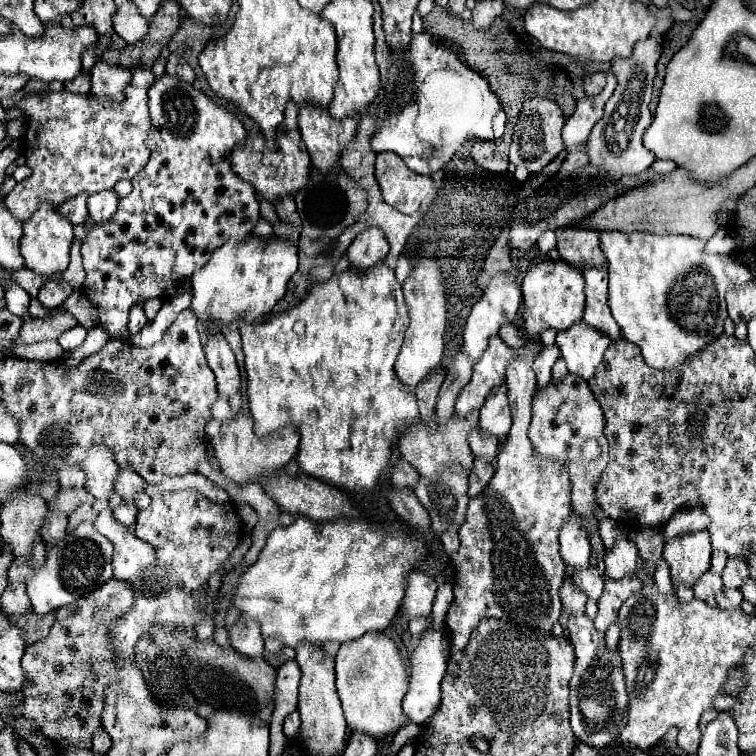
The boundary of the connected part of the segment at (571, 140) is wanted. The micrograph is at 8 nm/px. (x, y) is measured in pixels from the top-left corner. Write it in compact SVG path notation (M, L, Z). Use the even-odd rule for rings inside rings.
M607 73L607 85L605 85L605 89L599 95L583 97L583 99L577 101L575 113L563 125L563 141L565 141L569 151L575 149L579 143L587 141L593 125L601 119L605 103L611 97L611 91L613 91L615 85L617 85L615 75Z

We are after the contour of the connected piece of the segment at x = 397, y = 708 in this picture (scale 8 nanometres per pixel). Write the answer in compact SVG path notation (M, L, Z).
M377 631L365 633L361 639L343 643L335 657L337 693L345 711L349 731L361 731L375 739L397 733L407 717L401 701L409 689L409 675L395 643Z

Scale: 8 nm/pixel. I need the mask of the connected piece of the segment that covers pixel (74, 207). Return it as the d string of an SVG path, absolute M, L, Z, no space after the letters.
M133 67L131 71L131 83L125 91L125 101L123 103L113 103L107 97L97 97L97 95L75 95L69 91L47 91L47 93L27 93L23 95L13 107L19 109L27 117L27 129L23 137L23 155L27 159L27 167L33 171L31 177L25 181L17 183L13 191L5 197L5 207L19 219L27 221L31 213L43 203L59 205L57 211L65 215L73 225L85 223L87 219L87 197L89 195L79 195L79 193L97 193L103 189L113 189L113 185L121 179L133 179L147 163L149 159L149 149L145 147L145 139L149 133L149 113L147 113L147 87L155 81L155 75L151 69L145 67Z

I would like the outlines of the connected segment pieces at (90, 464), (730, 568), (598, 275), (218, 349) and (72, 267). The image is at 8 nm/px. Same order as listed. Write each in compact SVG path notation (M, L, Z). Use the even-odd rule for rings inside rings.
M97 445L93 451L87 449L85 453L87 457L79 463L79 467L85 471L87 475L87 489L97 497L97 499L105 499L113 485L113 475L117 471L117 465L115 465L115 457L111 453L111 449L107 445Z
M729 559L723 569L725 587L741 587L749 579L749 567L743 559Z
M587 267L583 269L583 277L585 277L585 295L587 295L583 321L609 335L611 341L621 339L621 331L613 321L607 305L607 271L599 267Z
M213 331L207 335L205 355L207 355L207 365L215 373L217 391L227 397L237 393L239 391L239 367L235 363L235 355L221 331Z
M74 239L70 248L69 267L61 273L61 279L67 279L69 283L73 283L73 289L81 289L83 279L85 279L85 271L83 271L83 265L81 265L80 248L81 243Z

